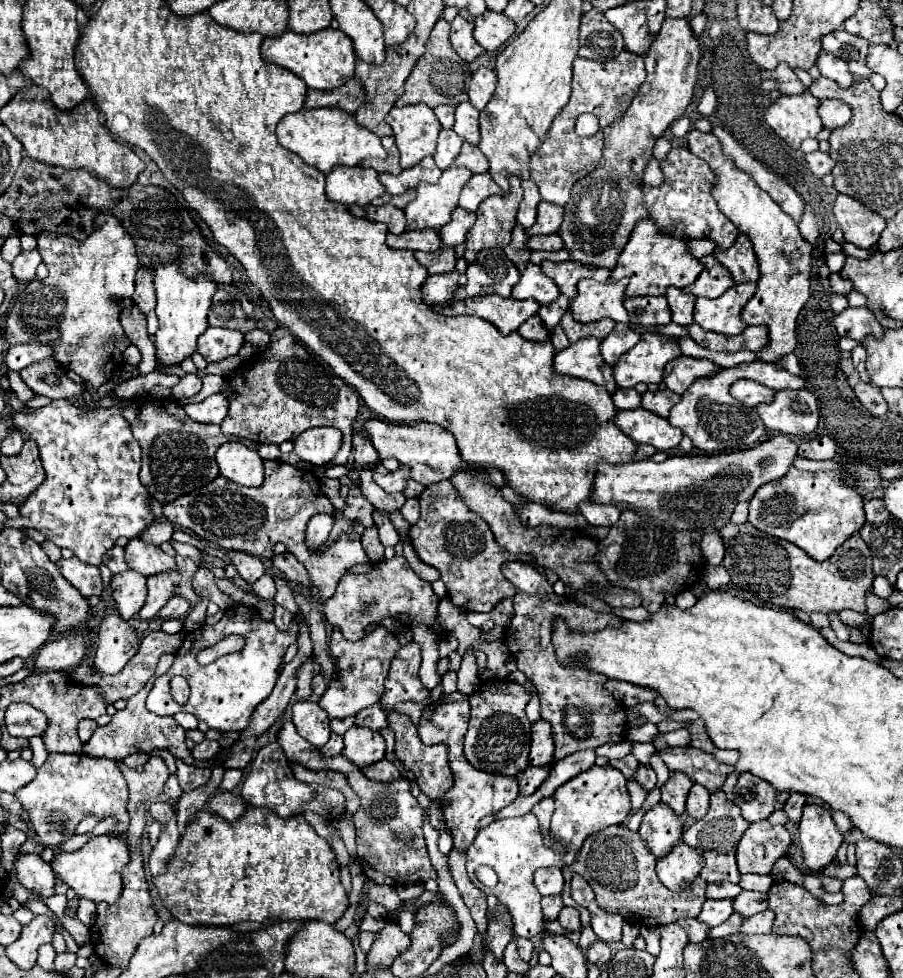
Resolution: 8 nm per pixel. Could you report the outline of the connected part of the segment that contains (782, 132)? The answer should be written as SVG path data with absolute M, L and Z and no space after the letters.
M783 94L765 112L765 122L791 146L799 148L805 138L815 138L823 124L817 114L819 100L809 94L787 96Z

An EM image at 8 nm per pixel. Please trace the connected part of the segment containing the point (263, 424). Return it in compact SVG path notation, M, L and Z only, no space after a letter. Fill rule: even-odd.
M277 326L273 330L269 346L257 350L251 362L245 362L241 368L227 374L225 384L235 392L233 396L225 394L225 398L229 402L227 416L221 422L221 430L225 434L249 438L249 440L255 440L259 444L281 444L285 440L293 440L295 436L299 436L307 428L333 426L333 428L343 432L343 446L337 452L337 456L331 460L331 464L347 464L349 462L351 426L353 426L353 420L355 420L357 410L359 410L359 396L351 386L345 384L345 380L341 380L339 376L333 376L313 354L309 354L307 348L301 346L285 326Z

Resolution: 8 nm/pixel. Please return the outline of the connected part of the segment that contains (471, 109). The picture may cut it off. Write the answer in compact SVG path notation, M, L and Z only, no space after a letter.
M461 102L457 106L455 124L453 124L453 130L473 146L479 144L479 120L477 120L477 116L479 116L479 110L471 102Z

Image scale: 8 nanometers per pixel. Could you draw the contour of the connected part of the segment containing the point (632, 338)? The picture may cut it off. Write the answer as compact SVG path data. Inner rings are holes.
M615 324L613 332L601 342L601 356L605 362L609 362L611 366L615 366L615 362L627 352L631 350L637 342L639 342L639 334L633 332L627 324Z

